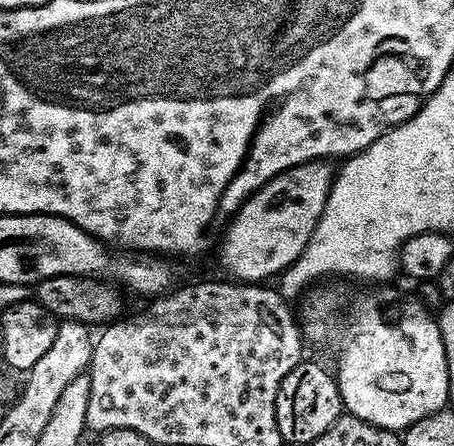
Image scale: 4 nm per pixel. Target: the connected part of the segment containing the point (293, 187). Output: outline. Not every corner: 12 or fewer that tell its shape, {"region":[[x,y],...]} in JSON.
{"region":[[332,163],[280,172],[223,229],[221,264],[265,282],[303,254]]}

